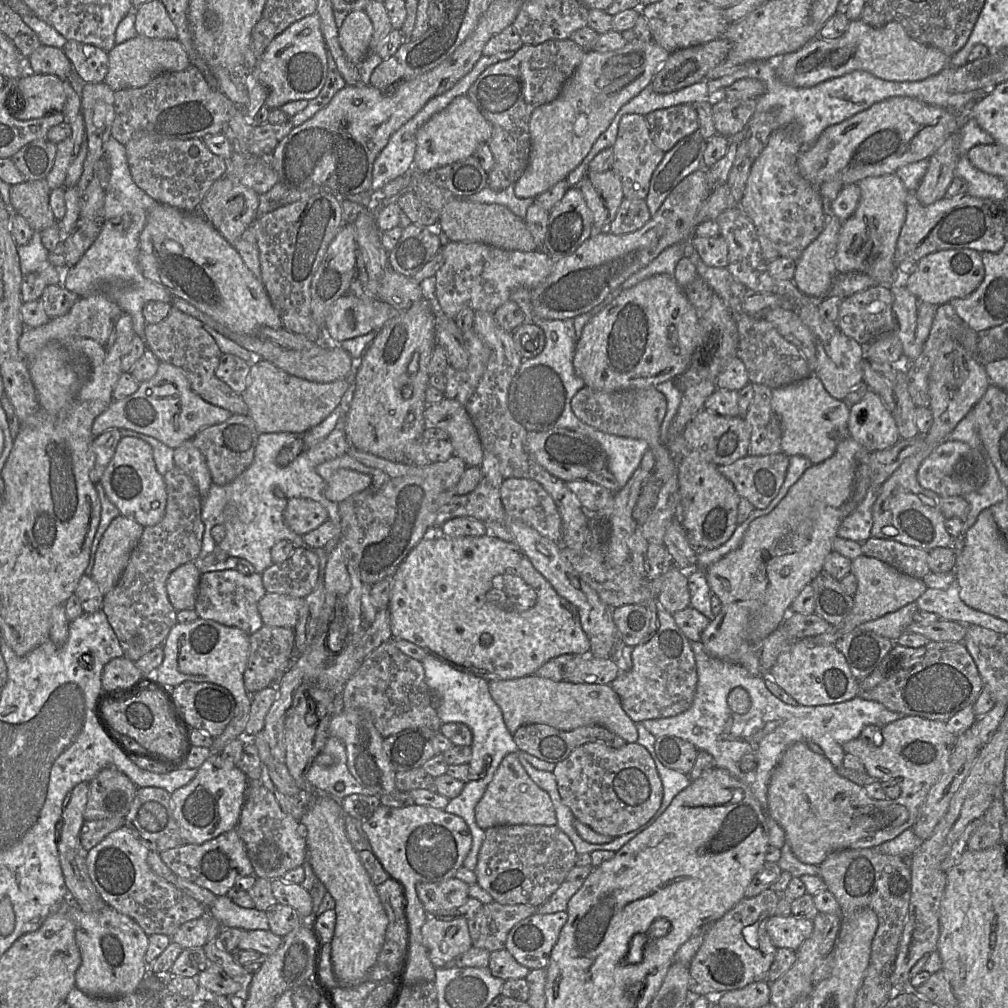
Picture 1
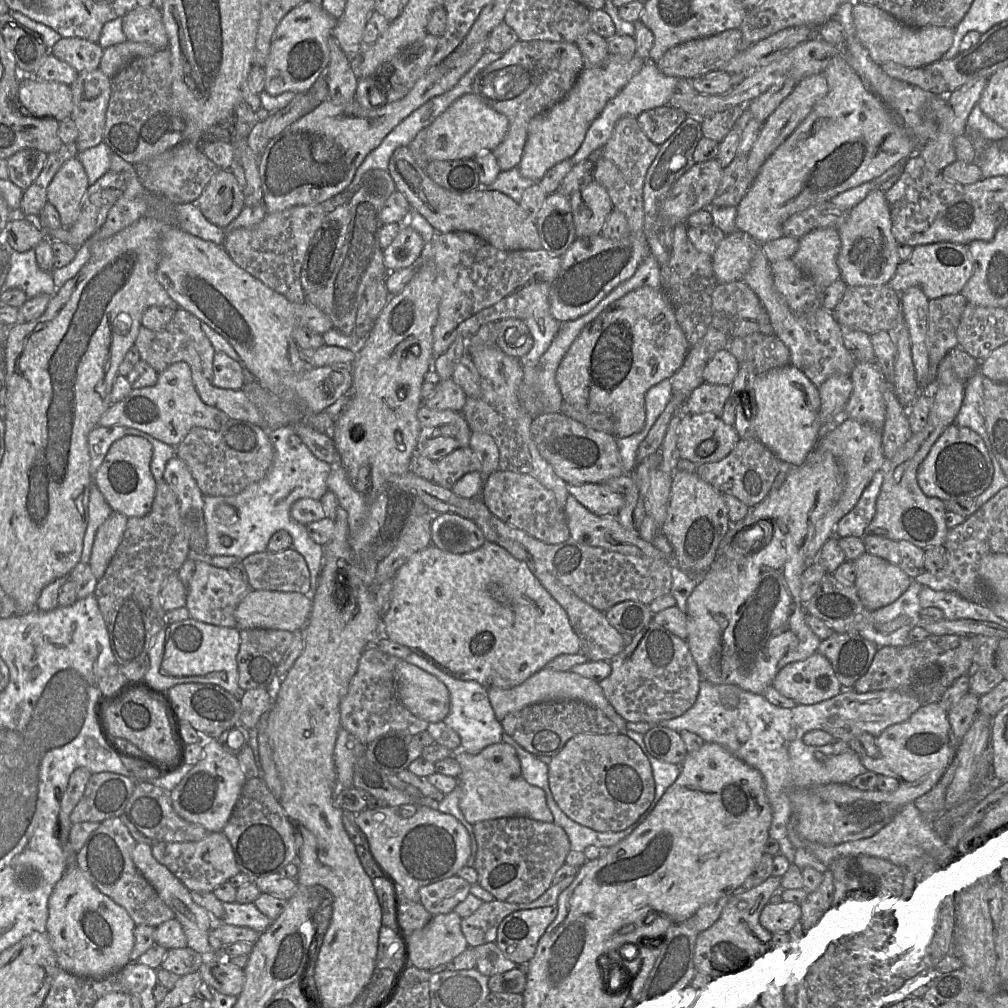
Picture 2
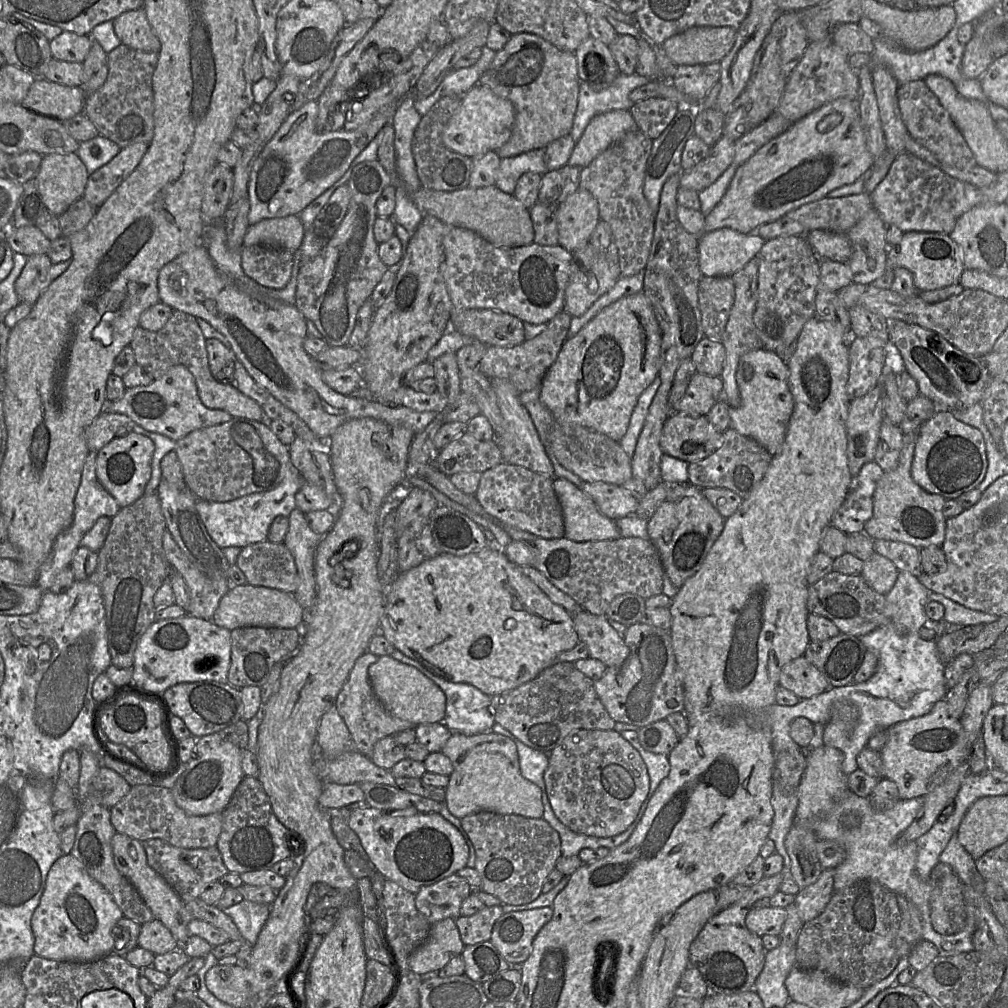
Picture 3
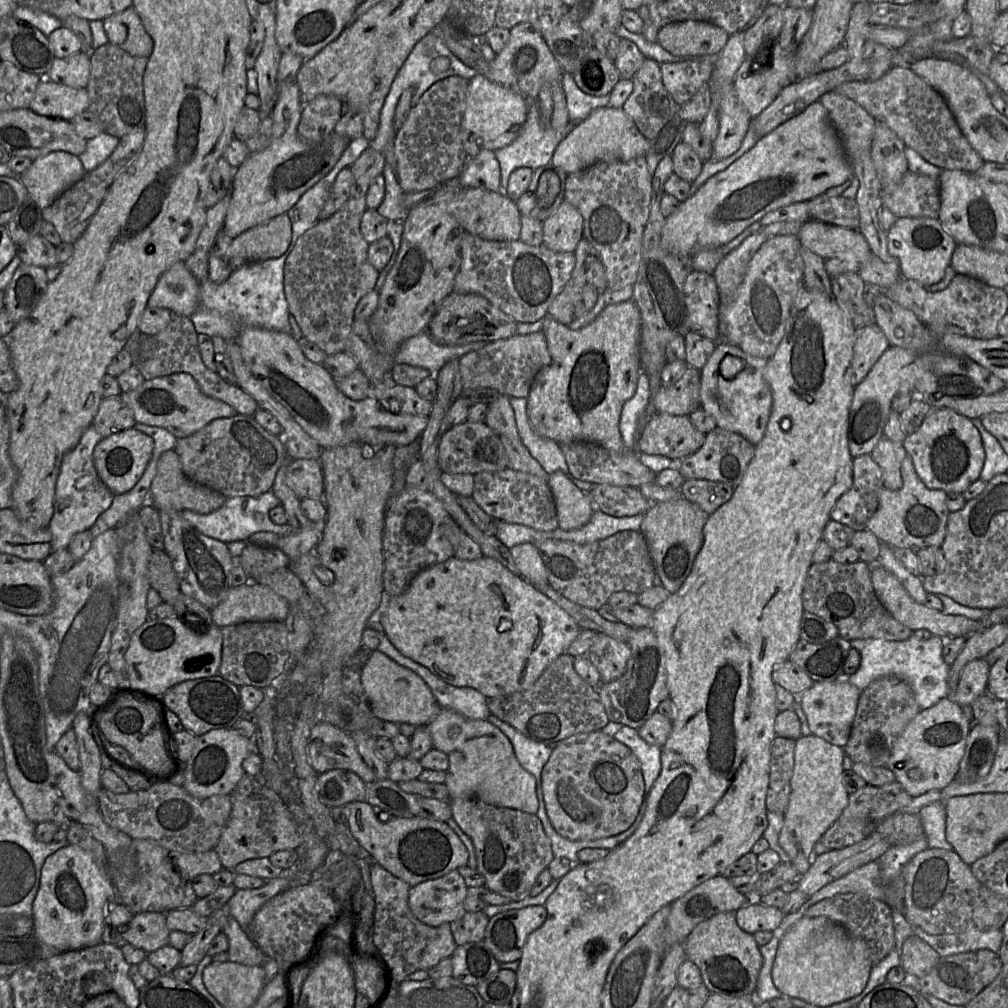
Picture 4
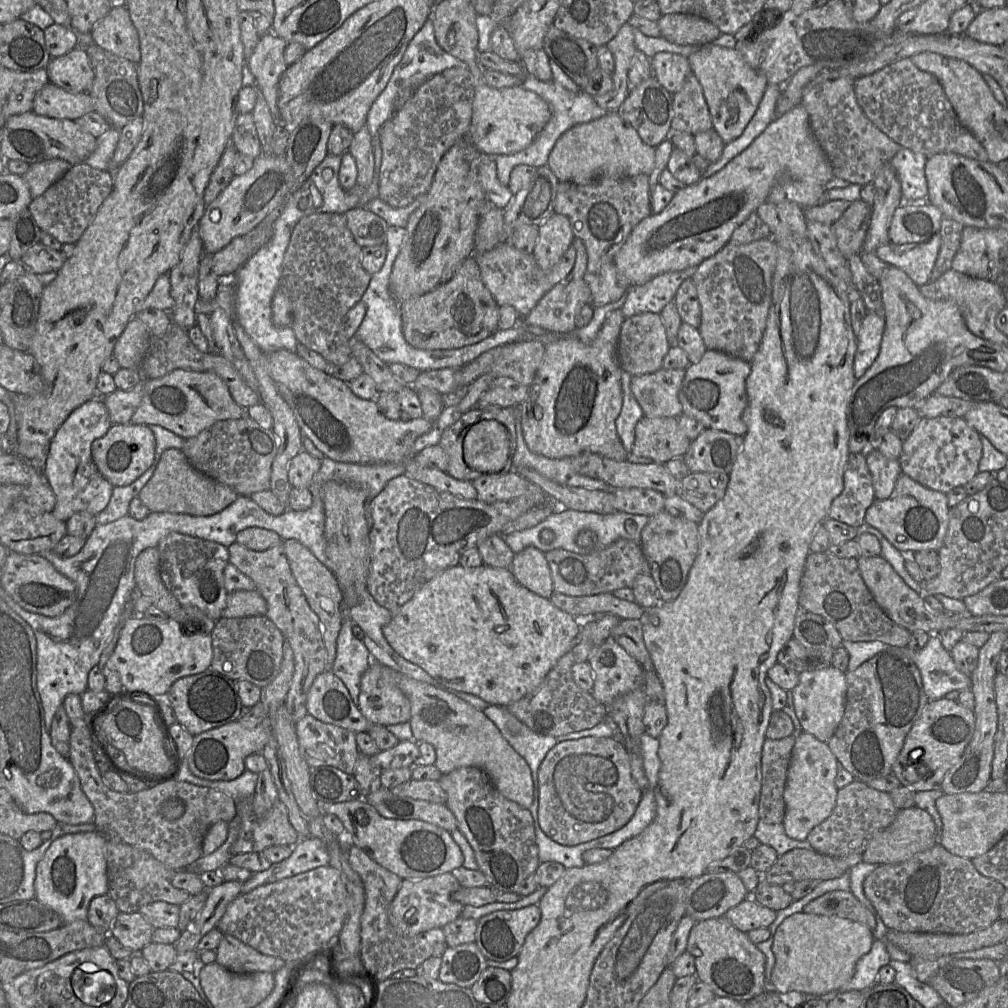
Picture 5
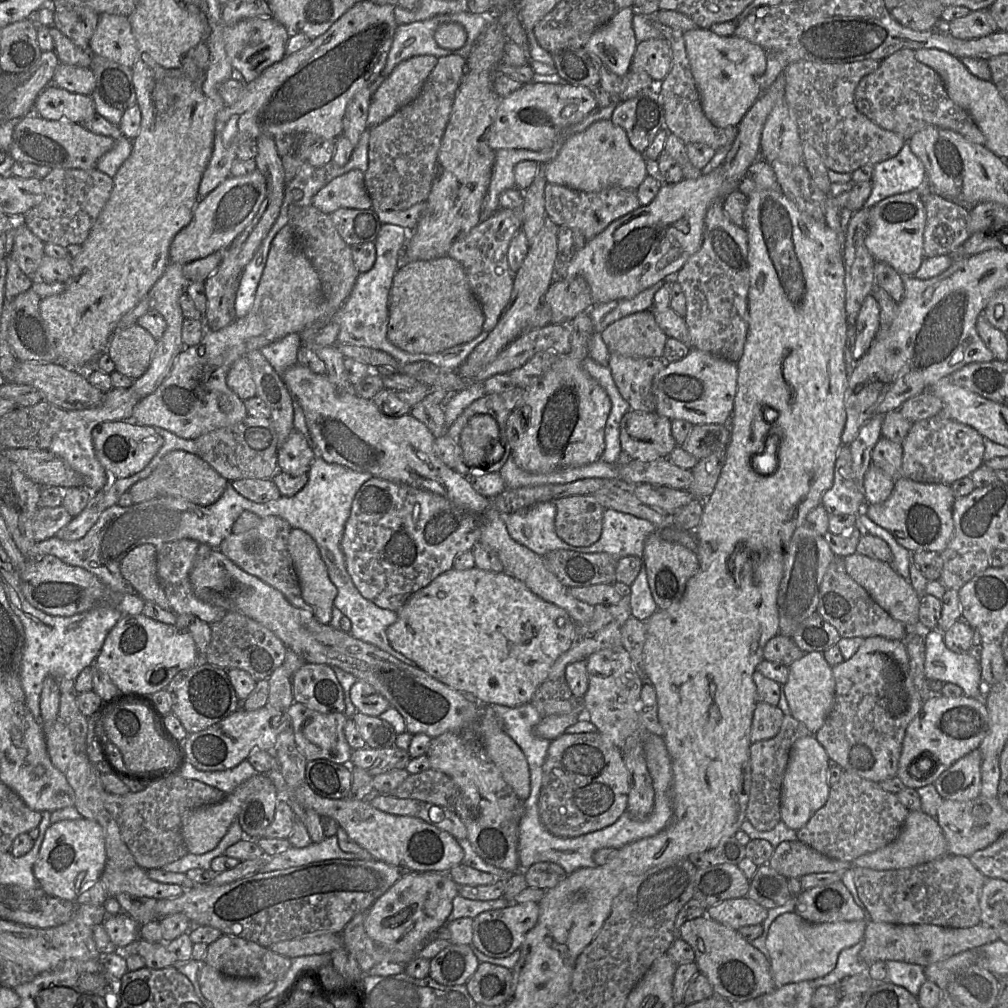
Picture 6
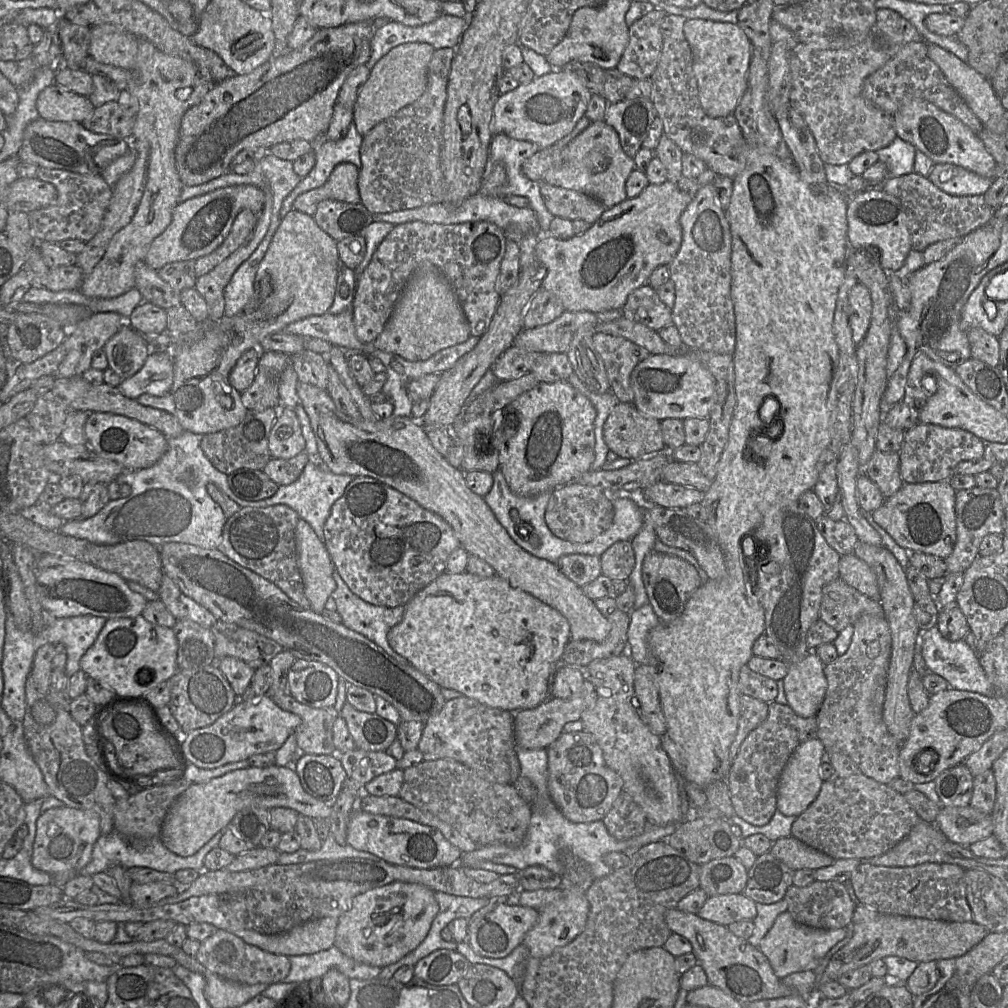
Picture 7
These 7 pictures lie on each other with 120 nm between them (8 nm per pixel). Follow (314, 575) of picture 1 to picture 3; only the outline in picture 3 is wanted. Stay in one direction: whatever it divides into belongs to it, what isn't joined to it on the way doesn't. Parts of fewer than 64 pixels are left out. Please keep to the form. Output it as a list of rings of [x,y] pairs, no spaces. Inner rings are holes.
[[[268,540],[242,548],[237,566],[253,586],[277,589],[293,594],[299,585],[294,558],[283,543]]]

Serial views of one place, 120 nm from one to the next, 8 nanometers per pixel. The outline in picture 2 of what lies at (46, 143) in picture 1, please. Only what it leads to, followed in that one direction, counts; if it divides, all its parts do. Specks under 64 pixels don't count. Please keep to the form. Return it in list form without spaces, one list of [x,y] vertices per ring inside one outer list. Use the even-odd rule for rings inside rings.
[[[34,148],[23,149],[7,159],[9,180],[26,190],[41,173],[48,154]]]

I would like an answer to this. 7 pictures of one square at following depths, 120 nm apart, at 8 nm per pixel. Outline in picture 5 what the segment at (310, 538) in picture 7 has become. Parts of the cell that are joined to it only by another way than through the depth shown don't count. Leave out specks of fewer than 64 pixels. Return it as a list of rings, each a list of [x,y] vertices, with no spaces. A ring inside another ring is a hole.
[[[294,539],[285,540],[283,547],[297,584],[302,589],[309,606],[320,619],[326,649],[325,669],[326,671],[331,671],[337,655],[336,643],[338,634],[344,620],[342,591],[333,572],[322,564],[308,548],[300,542]]]

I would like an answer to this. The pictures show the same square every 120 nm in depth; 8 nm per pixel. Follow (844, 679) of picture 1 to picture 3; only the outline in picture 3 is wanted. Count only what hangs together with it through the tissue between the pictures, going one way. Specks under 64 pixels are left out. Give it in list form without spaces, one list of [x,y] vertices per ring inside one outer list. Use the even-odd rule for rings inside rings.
[[[804,656],[782,667],[779,686],[791,691],[800,699],[819,695],[831,687],[824,675]]]

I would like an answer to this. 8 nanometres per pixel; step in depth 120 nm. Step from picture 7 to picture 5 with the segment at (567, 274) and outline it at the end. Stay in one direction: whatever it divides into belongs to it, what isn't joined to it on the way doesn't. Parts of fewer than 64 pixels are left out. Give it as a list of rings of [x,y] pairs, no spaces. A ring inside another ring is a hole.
[[[801,105],[776,117],[746,150],[723,169],[681,189],[662,212],[652,213],[639,222],[614,258],[618,271],[631,287],[642,285],[663,273],[699,266],[720,251],[735,229],[767,201],[780,175],[818,181],[824,186],[835,177],[812,132],[808,112]]]

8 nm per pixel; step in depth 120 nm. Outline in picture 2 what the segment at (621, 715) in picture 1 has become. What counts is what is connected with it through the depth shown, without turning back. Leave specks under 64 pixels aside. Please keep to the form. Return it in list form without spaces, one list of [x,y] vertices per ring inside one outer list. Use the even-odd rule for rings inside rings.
[[[547,667],[534,673],[521,684],[512,688],[487,688],[487,694],[496,719],[501,722],[503,718],[525,706],[544,701],[579,700],[594,708],[601,710],[612,722],[616,724],[619,732],[627,732],[627,721],[620,716],[604,695],[598,682],[585,678],[572,671],[557,671]]]

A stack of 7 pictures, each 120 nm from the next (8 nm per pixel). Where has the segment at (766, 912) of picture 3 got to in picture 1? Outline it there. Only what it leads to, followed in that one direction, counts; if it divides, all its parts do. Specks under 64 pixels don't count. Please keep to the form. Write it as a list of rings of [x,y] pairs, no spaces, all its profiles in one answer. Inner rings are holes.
[[[773,915],[766,921],[765,927],[771,942],[777,949],[788,948],[796,952],[811,936],[813,921],[799,919],[793,915]]]

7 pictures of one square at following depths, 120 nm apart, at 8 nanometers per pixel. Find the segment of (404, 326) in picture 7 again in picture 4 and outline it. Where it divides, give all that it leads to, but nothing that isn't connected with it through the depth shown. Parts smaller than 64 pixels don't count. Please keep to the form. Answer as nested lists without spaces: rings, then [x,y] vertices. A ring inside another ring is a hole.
[[[453,291],[441,303],[426,332],[437,343],[448,346],[479,341],[490,343],[516,335],[517,322],[479,294]]]

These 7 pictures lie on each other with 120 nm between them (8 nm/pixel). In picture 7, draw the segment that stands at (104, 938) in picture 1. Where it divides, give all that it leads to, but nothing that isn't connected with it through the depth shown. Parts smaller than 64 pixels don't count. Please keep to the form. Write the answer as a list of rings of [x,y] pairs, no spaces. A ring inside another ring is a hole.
[[[66,805],[48,809],[37,820],[32,865],[50,874],[54,879],[53,883],[63,887],[91,861],[93,847],[101,835],[100,817],[92,810]]]

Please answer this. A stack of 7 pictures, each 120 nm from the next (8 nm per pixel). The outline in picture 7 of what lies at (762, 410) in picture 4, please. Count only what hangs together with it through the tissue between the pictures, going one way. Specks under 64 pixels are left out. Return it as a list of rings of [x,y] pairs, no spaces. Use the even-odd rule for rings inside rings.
[[[656,354],[641,361],[631,372],[634,392],[633,405],[644,415],[664,420],[667,418],[708,418],[716,400],[716,383],[712,373],[698,360],[684,354]]]

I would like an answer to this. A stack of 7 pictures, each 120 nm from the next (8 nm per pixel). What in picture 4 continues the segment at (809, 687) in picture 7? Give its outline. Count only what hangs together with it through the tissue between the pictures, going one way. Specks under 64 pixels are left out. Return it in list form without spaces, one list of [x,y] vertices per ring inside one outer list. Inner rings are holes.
[[[847,679],[814,682],[808,690],[798,697],[811,733],[830,744],[843,748],[850,736],[860,692]]]

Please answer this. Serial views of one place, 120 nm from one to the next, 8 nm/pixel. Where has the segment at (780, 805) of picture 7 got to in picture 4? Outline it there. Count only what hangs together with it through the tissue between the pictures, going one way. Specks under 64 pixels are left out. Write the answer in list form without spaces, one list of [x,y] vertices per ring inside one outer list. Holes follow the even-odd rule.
[[[814,734],[801,736],[796,740],[789,803],[778,841],[800,876],[804,875],[814,862],[815,843],[848,805],[849,794],[843,785],[844,755],[842,747],[830,744]]]

